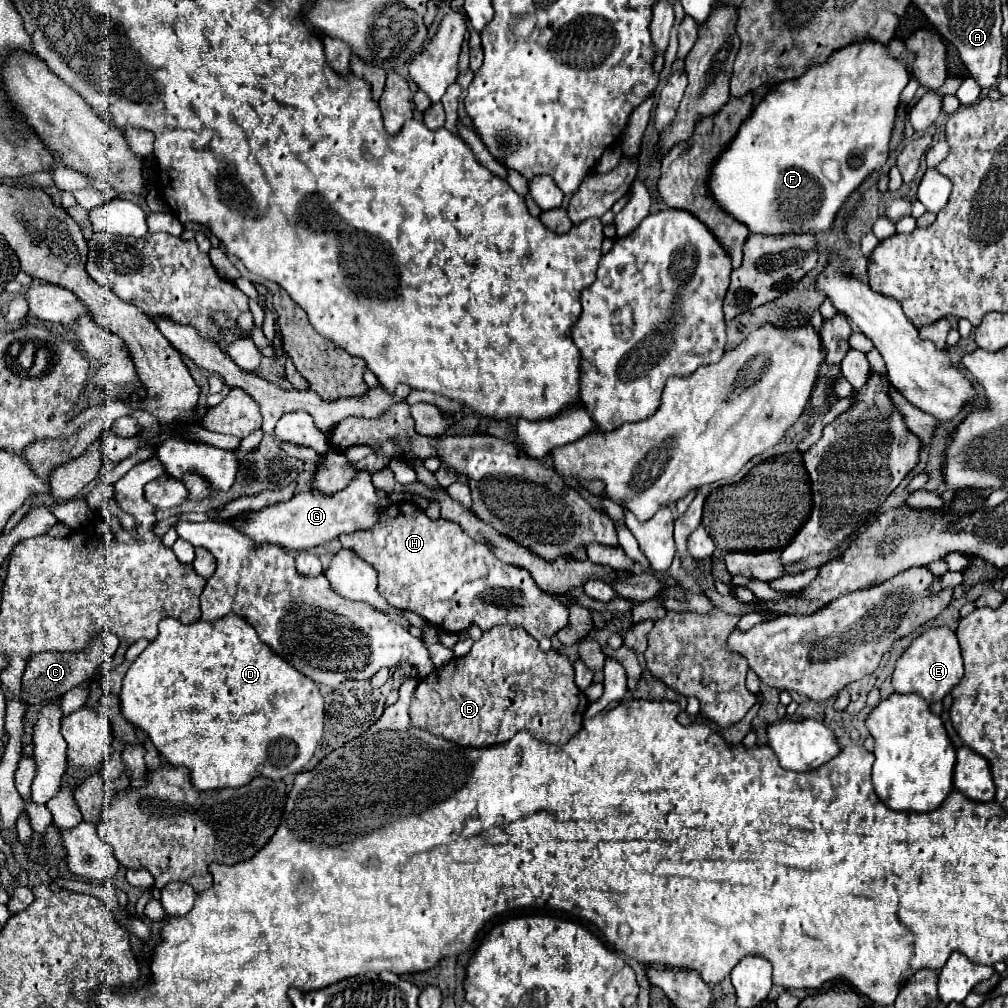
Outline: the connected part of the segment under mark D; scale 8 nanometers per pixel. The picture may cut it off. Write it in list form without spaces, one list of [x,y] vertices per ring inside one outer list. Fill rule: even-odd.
[[[230,612],[214,622],[198,620],[198,622],[188,624],[188,626],[176,618],[166,618],[164,622],[160,622],[158,628],[160,628],[160,634],[156,636],[156,640],[152,640],[146,646],[146,650],[128,668],[126,678],[124,678],[124,686],[120,692],[120,700],[122,700],[124,718],[130,720],[136,728],[142,728],[150,736],[150,740],[154,742],[154,746],[158,748],[158,752],[162,754],[162,758],[168,764],[186,766],[190,770],[192,784],[198,790],[214,790],[214,788],[240,788],[256,776],[282,780],[288,774],[300,772],[310,762],[310,758],[314,756],[314,750],[324,734],[324,700],[322,700],[322,694],[318,690],[318,684],[312,678],[300,674],[294,666],[290,666],[284,658],[280,658],[270,646],[266,646],[258,638],[256,630],[240,614]]]

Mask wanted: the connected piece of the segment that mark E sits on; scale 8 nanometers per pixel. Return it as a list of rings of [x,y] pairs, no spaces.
[[[940,626],[940,628],[930,628],[906,648],[906,652],[896,662],[892,686],[898,694],[914,692],[926,698],[928,702],[938,702],[960,682],[962,674],[964,674],[964,668],[962,668],[958,638],[950,628]]]

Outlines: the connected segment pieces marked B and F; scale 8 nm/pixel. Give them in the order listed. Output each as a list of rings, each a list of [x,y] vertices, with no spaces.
[[[502,624],[484,632],[482,638],[474,642],[470,654],[464,658],[452,658],[446,666],[420,680],[410,706],[410,718],[416,728],[444,736],[460,746],[494,746],[510,740],[524,728],[528,728],[528,732],[538,740],[564,744],[582,728],[586,708],[588,698],[574,682],[572,662],[556,650],[542,652],[538,640],[534,640],[522,626]]]
[[[866,36],[860,40],[854,40],[852,44],[834,50],[826,62],[816,62],[812,64],[800,78],[792,80],[792,82],[782,82],[776,88],[772,88],[766,98],[756,106],[754,114],[740,126],[738,136],[730,142],[730,146],[724,150],[724,154],[716,160],[716,164],[712,166],[712,174],[708,180],[710,192],[714,196],[714,200],[728,212],[734,214],[736,220],[744,222],[750,228],[750,234],[814,234],[814,232],[824,232],[832,226],[836,212],[840,210],[840,206],[846,202],[846,198],[850,196],[852,190],[858,188],[858,184],[874,170],[880,170],[886,164],[888,158],[888,144],[890,144],[890,136],[892,136],[892,128],[894,128],[894,120],[896,120],[896,110],[900,104],[900,92],[906,88],[910,80],[910,70],[904,62],[900,62],[898,58],[894,58],[886,44]]]

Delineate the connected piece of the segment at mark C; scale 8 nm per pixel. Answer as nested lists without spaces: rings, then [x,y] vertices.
[[[114,630],[110,632],[102,632],[90,638],[90,642],[86,644],[86,648],[82,650],[74,650],[74,652],[40,652],[36,656],[32,656],[26,664],[24,676],[22,676],[22,698],[24,702],[28,702],[30,706],[40,706],[46,704],[50,700],[56,700],[60,696],[64,696],[70,688],[82,684],[86,678],[90,678],[94,674],[94,670],[108,660],[116,648],[118,648],[120,640],[116,636]]]

